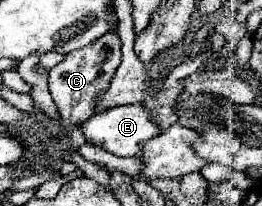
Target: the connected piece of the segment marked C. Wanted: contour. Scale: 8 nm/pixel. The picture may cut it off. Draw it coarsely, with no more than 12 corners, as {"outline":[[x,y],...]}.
{"outline":[[118,31],[66,55],[50,71],[64,125],[90,103],[120,65]]}

